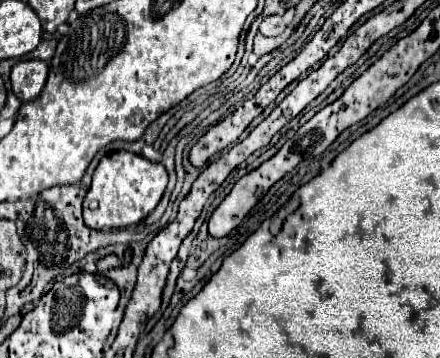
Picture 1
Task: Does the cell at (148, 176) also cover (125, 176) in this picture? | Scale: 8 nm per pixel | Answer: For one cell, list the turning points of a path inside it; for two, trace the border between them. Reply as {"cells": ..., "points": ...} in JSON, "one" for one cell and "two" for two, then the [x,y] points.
{"cells":"one","points":[[137,175]]}

